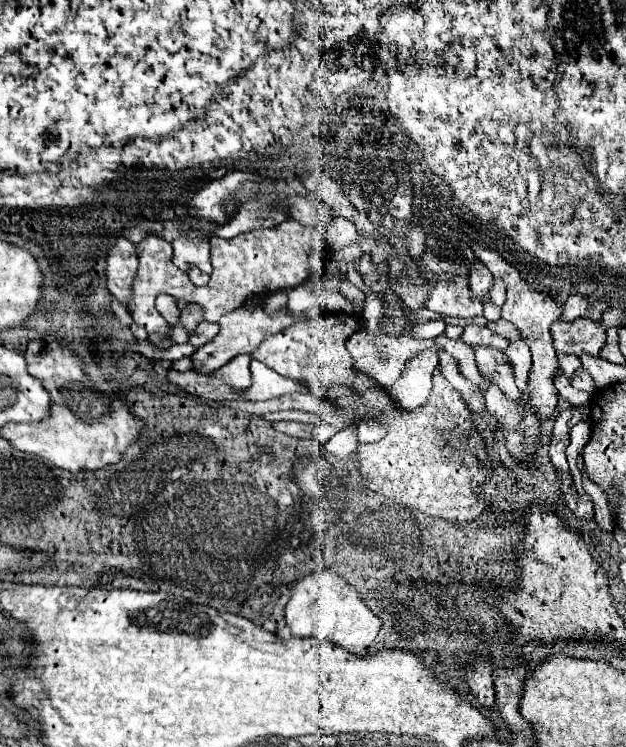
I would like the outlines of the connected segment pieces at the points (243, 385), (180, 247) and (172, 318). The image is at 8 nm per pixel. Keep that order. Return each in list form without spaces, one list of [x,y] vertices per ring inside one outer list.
[[[240,355],[240,357],[234,357],[232,361],[228,361],[222,369],[216,371],[218,377],[222,377],[226,383],[230,383],[232,387],[238,387],[238,389],[248,389],[250,387],[250,355]]]
[[[190,231],[188,235],[182,235],[178,241],[174,241],[172,247],[174,247],[174,263],[180,269],[188,265],[196,265],[200,271],[212,273],[210,245],[202,237],[202,233]]]
[[[160,295],[160,297],[156,299],[156,309],[162,313],[162,317],[164,317],[168,323],[176,323],[176,321],[178,321],[178,309],[176,309],[174,297],[170,297],[170,295]]]

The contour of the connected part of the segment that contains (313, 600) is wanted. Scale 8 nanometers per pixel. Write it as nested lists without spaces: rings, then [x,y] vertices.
[[[322,569],[318,573],[312,573],[308,577],[304,577],[302,581],[298,581],[298,587],[294,587],[292,597],[286,605],[286,625],[290,627],[290,633],[294,637],[312,637],[318,641],[332,641],[334,645],[340,645],[342,649],[354,653],[354,655],[366,655],[368,647],[374,643],[374,639],[380,633],[380,619],[376,615],[372,615],[372,611],[362,603],[360,593],[354,587],[348,587],[348,583],[344,583],[344,579],[340,579],[340,575],[336,575],[330,569]]]

